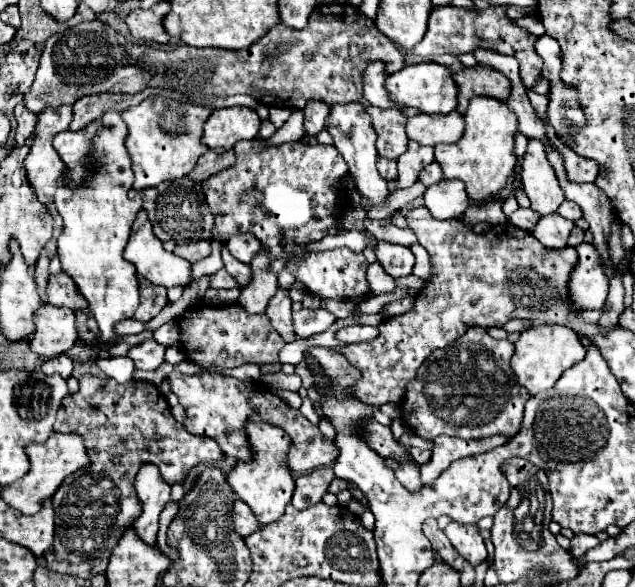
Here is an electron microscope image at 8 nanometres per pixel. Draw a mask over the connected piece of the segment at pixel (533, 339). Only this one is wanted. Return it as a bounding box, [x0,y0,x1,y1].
[510,324,586,396]

